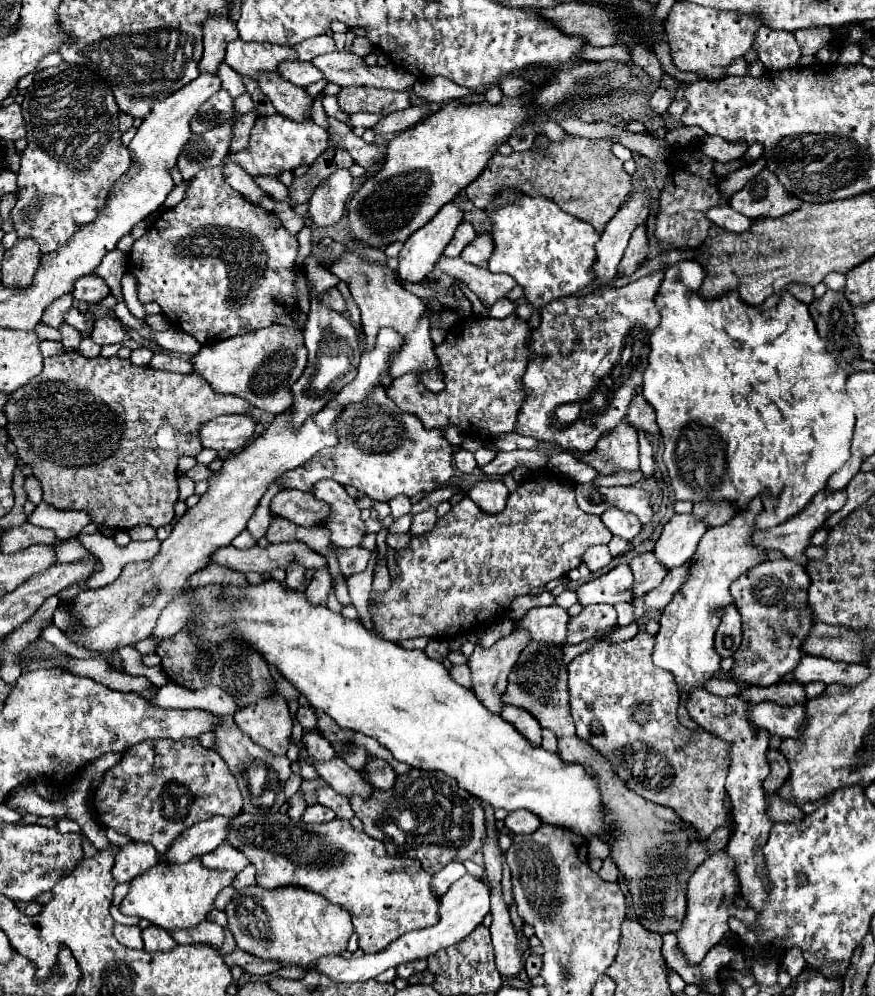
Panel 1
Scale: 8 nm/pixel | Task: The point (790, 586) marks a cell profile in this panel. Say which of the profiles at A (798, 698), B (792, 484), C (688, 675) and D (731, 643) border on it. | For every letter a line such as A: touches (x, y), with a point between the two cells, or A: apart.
A: touches (764, 685)
B: apart
C: touches (741, 575)
D: touches (741, 628)

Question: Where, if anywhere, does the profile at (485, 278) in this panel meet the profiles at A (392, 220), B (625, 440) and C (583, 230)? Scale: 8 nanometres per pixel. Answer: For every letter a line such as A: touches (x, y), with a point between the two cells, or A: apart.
A: apart
B: apart
C: touches (502, 272)

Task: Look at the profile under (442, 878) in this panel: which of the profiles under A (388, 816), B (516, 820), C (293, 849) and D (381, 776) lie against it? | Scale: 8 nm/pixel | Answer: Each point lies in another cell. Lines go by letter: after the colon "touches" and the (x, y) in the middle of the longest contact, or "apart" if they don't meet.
A: touches (447, 864)
B: apart
C: touches (433, 886)
D: apart

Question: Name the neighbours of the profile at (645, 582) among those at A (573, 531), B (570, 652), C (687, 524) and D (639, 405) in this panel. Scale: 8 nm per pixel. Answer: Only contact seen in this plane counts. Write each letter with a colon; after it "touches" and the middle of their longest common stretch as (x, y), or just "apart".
A: apart
B: apart
C: touches (659, 561)
D: apart

